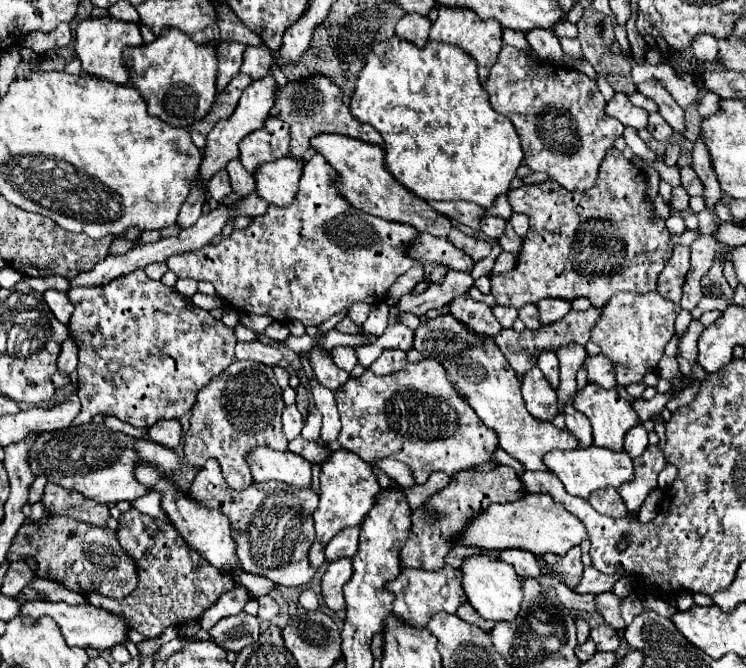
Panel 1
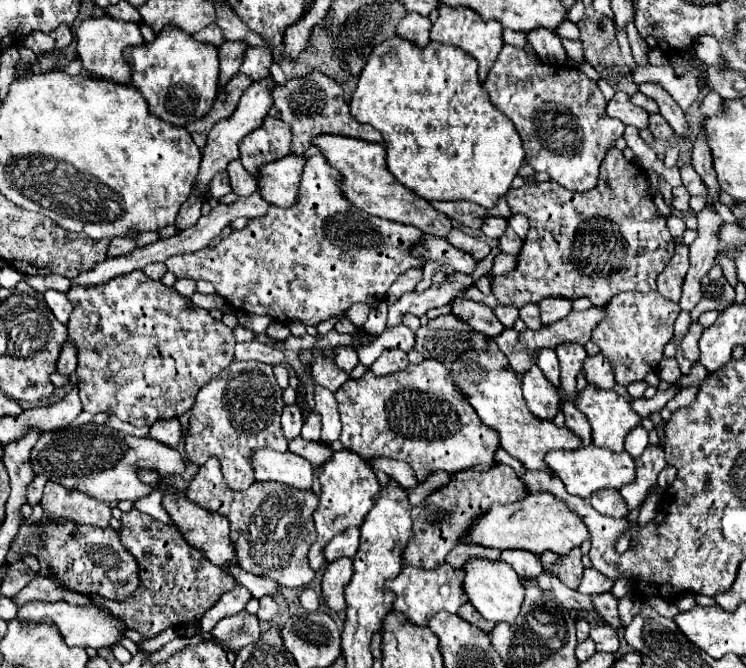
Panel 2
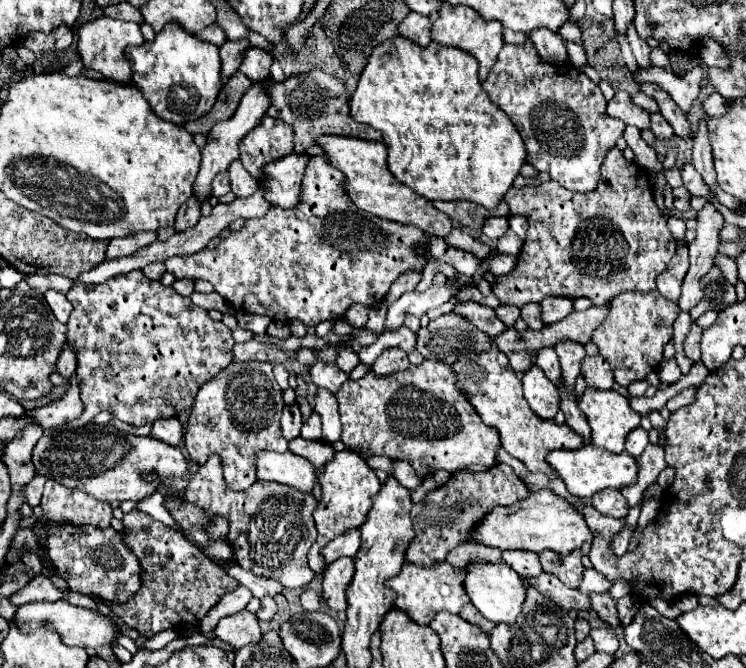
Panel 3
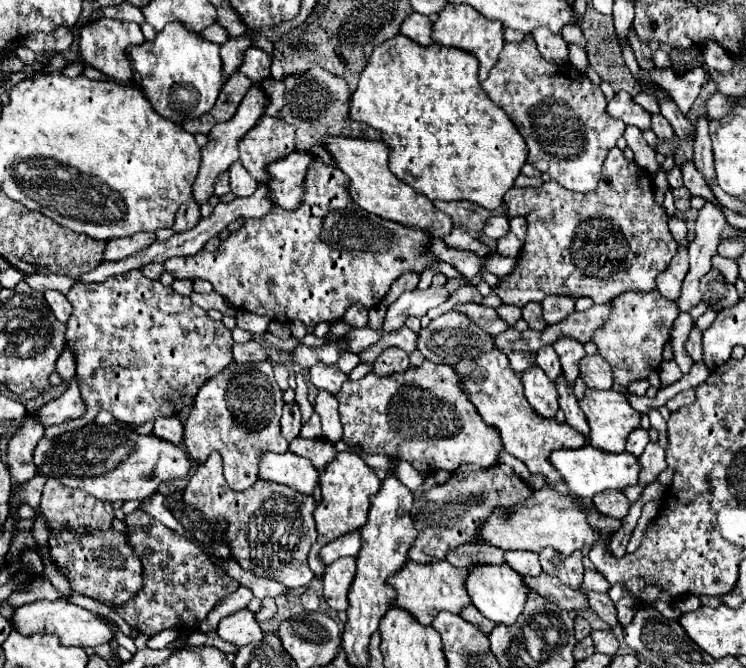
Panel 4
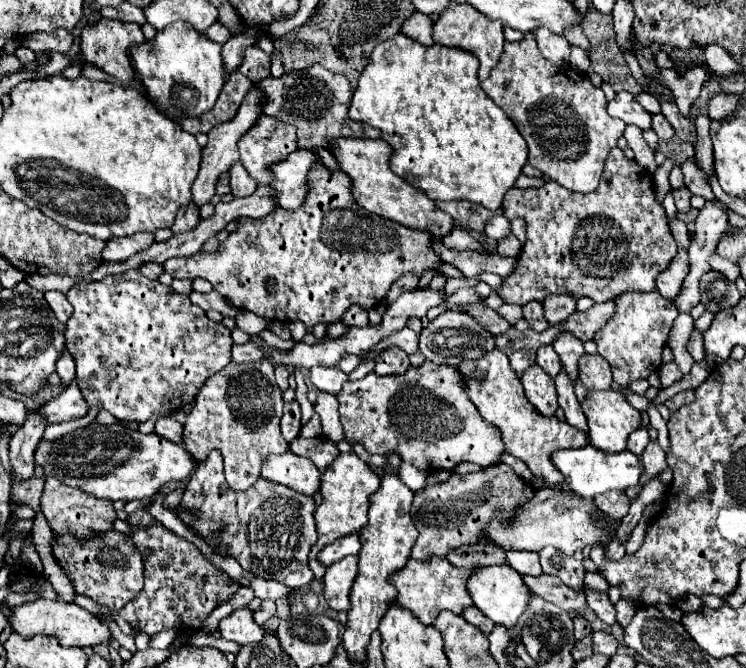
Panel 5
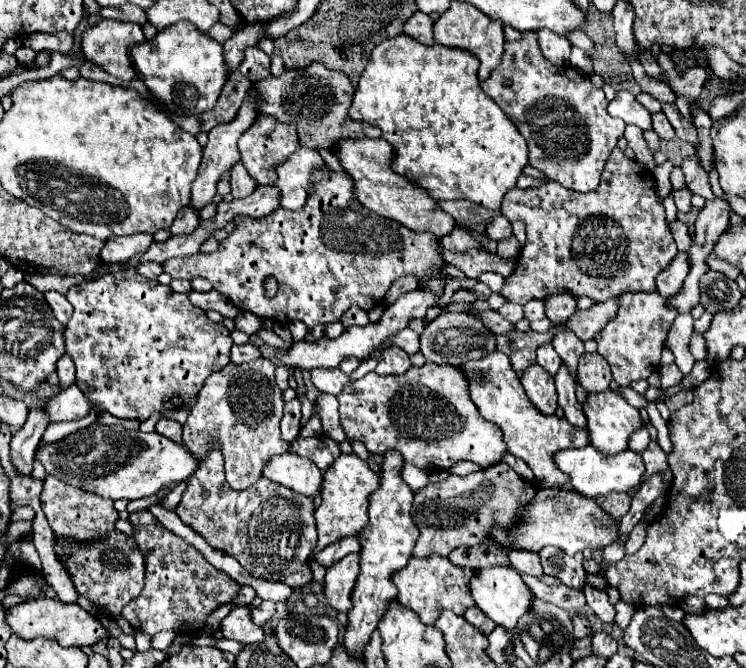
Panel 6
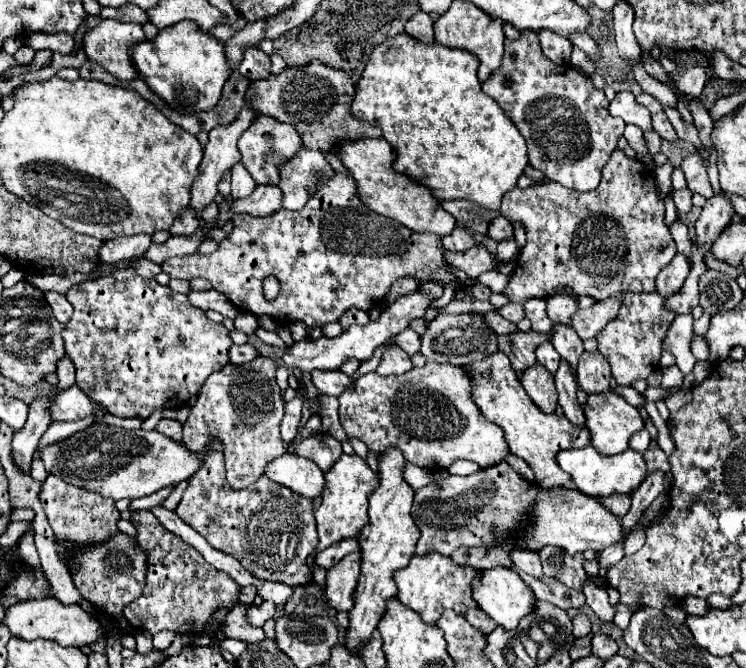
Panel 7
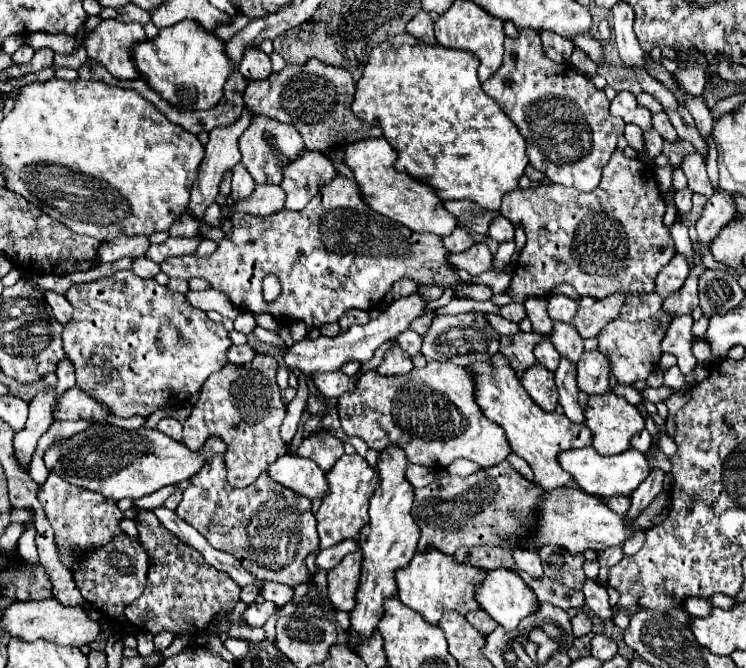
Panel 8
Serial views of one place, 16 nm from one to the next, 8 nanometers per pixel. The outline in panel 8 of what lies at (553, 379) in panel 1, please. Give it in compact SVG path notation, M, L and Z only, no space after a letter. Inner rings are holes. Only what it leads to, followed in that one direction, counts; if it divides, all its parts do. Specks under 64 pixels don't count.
M542 340L540 344L536 344L534 348L534 356L540 364L544 364L548 370L556 370L558 368L558 360L560 360L560 354L558 350L554 348L554 344L550 340Z

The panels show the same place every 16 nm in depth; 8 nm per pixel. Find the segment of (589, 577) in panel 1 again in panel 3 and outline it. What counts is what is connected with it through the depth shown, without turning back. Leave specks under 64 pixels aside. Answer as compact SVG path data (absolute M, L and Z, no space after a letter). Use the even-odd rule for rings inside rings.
M584 570L584 580L580 584L580 592L588 594L588 592L608 592L610 590L610 582L596 570Z

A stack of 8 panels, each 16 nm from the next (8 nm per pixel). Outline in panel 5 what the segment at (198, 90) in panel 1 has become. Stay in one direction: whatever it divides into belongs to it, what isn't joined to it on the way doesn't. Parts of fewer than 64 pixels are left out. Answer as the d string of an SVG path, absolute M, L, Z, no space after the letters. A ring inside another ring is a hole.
M188 22L168 24L168 28L160 30L154 40L132 46L130 60L146 86L150 100L158 112L166 114L168 118L200 116L202 112L208 112L218 100L226 82L222 44L206 38Z

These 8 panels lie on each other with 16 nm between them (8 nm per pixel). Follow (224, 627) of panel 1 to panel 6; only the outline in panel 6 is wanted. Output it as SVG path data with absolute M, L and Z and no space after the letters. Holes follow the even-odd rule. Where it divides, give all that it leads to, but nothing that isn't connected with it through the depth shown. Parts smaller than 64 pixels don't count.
M247 606L237 607L220 624L224 638L244 642L245 645L264 640L264 630L254 626L250 620Z

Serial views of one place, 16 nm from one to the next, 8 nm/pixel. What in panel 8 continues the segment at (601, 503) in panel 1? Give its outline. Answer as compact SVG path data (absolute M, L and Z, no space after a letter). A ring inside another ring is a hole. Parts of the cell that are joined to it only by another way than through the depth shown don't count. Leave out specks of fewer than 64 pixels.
M614 496L614 498L606 498L606 502L610 504L610 508L618 514L624 514L630 508L630 498L628 496Z

